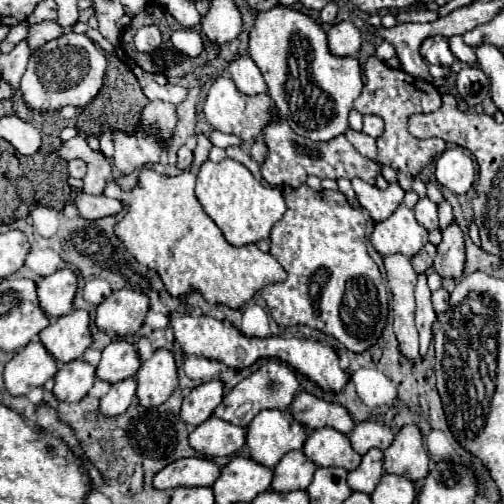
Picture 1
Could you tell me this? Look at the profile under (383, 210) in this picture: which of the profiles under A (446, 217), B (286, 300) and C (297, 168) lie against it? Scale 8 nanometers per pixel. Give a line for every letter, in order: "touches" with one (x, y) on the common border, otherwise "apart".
A: apart
B: touches (365, 212)
C: touches (364, 181)

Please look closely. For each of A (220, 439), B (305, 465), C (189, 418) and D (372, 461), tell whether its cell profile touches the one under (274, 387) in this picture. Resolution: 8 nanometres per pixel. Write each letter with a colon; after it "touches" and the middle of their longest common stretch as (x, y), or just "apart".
A: touches (228, 421)
B: apart
C: touches (219, 403)
D: apart

